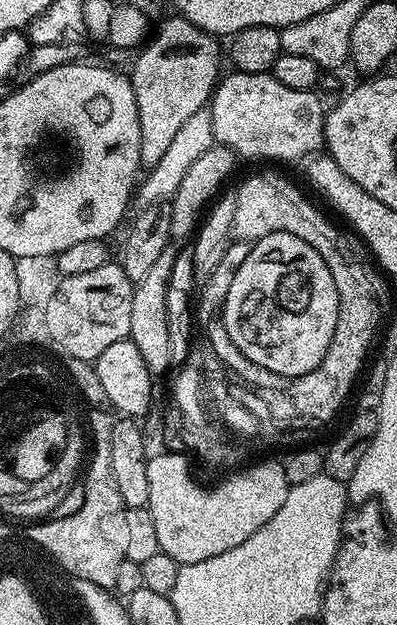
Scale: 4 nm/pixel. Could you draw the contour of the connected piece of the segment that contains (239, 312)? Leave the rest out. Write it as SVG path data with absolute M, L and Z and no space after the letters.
M291 234L265 235L250 246L245 261L237 269L221 308L221 328L237 351L287 351L287 363L275 373L284 379L303 376L318 367L328 351L337 322L335 294L333 275L309 243Z

